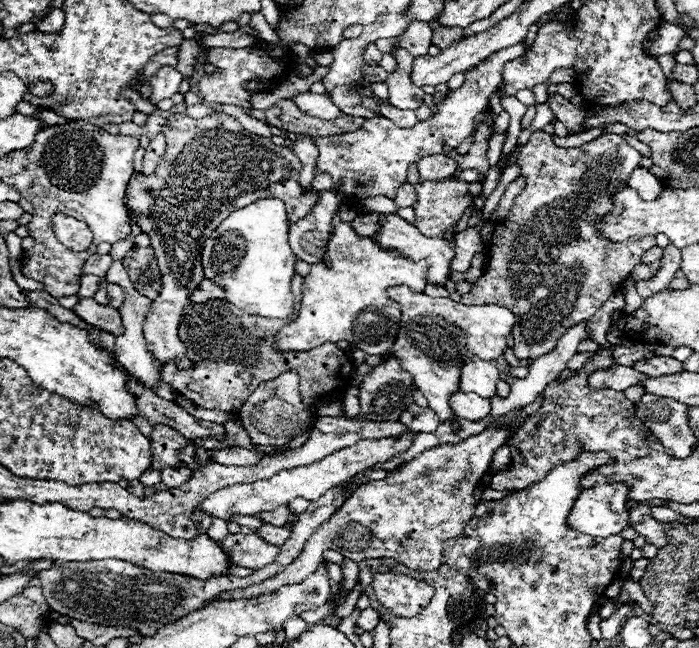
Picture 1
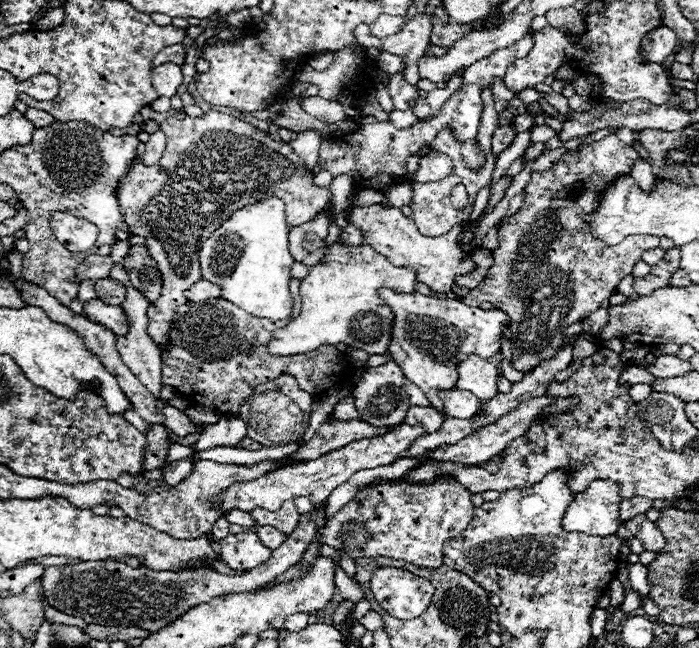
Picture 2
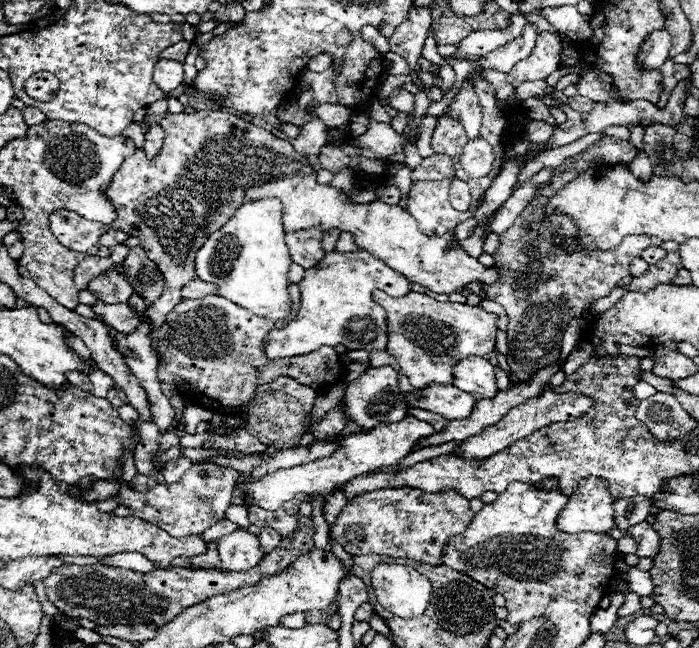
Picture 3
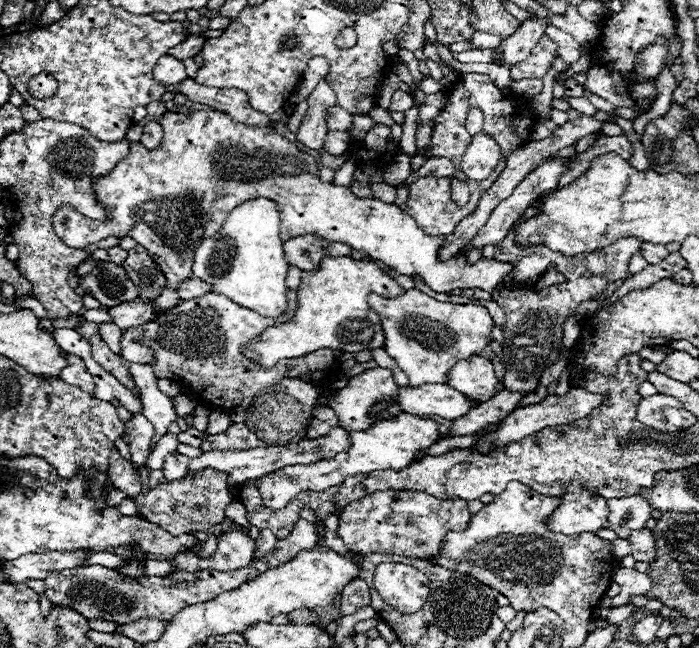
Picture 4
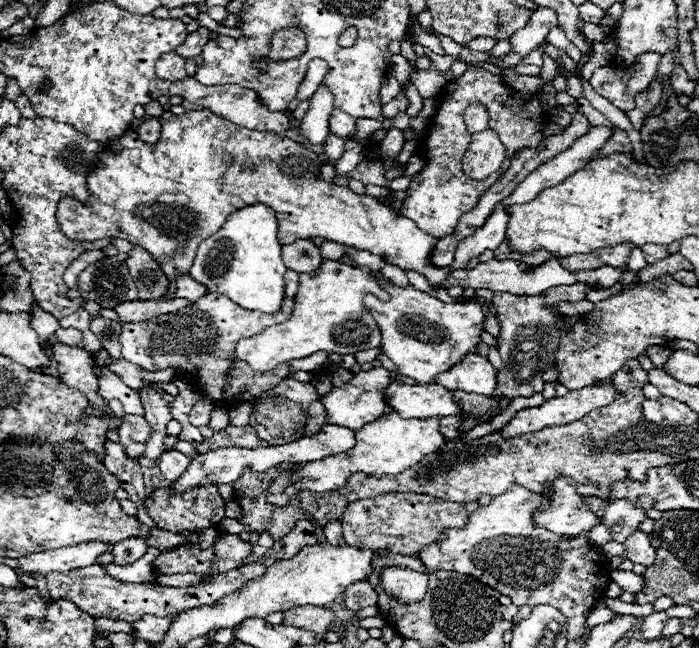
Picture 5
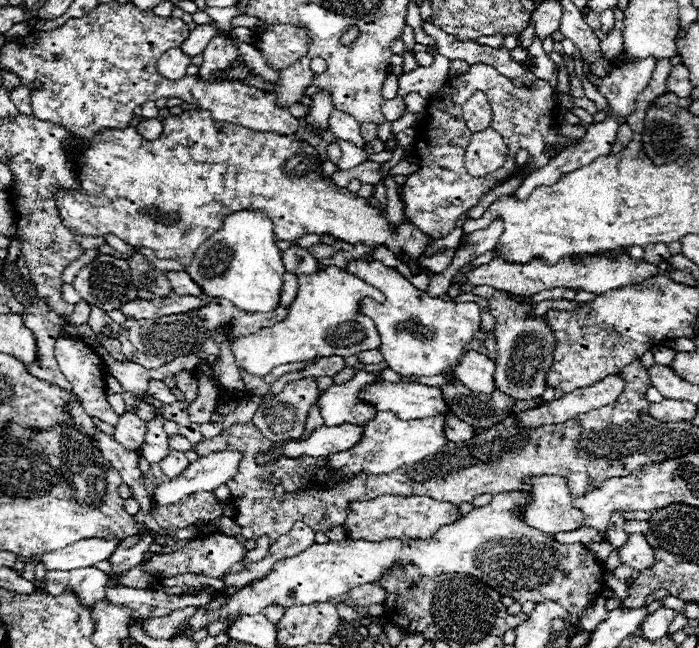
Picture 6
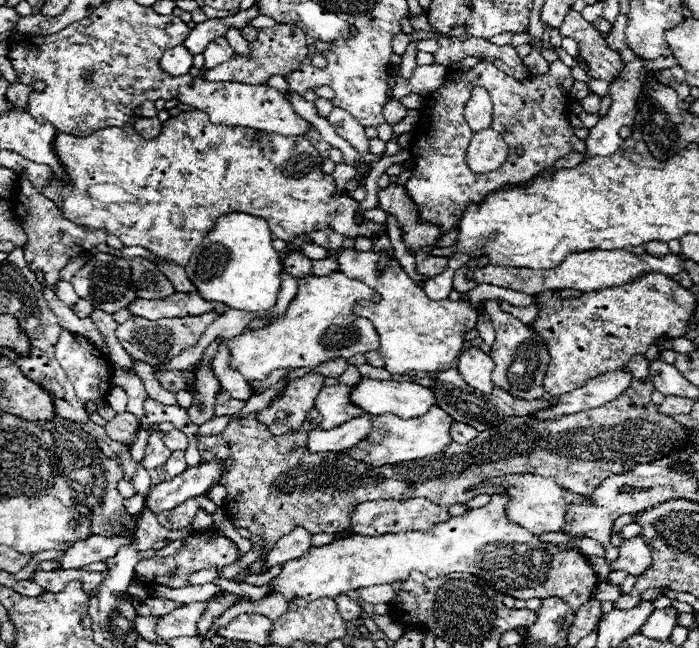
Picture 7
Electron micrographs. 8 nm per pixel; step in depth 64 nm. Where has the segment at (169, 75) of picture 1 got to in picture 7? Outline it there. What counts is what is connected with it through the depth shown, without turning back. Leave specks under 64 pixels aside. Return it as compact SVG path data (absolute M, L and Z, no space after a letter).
M174 46L160 58L160 66L170 76L188 74L188 70L192 68L192 54L184 46Z

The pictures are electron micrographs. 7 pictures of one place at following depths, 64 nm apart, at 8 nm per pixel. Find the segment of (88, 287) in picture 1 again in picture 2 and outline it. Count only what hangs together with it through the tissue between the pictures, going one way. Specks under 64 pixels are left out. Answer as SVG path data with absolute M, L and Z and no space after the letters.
M82 280L82 282L80 282L78 298L80 298L82 302L96 298L96 288L94 288L94 284L96 284L96 280Z

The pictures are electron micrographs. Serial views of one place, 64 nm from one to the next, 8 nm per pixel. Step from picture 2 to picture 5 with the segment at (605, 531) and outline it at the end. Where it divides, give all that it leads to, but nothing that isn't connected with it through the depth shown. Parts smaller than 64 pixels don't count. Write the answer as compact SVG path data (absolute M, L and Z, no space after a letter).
M562 476L552 482L554 494L548 498L552 504L544 512L534 514L534 522L554 534L576 536L582 532L590 532L594 526L602 524L602 520L582 502L584 496L576 494L574 480Z

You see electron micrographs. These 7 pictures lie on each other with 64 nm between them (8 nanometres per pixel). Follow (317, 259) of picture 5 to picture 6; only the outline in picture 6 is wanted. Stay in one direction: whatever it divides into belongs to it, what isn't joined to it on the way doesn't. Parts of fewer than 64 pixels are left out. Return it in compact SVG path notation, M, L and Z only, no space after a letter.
M292 246L282 252L282 260L288 272L300 276L300 274L314 274L318 270L318 260L310 254L308 248Z

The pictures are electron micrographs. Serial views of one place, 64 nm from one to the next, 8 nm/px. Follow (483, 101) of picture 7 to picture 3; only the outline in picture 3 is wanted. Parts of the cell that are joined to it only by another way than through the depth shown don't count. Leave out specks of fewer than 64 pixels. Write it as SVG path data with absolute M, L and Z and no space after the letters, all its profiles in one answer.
M474 70L468 74L466 82L462 84L462 88L458 90L458 94L454 96L454 100L450 102L450 106L446 108L446 112L452 118L458 118L466 130L468 138L478 138L480 132L480 124L482 124L482 112L480 112L480 102L478 96L474 92L474 84L472 78L482 78L480 70Z

